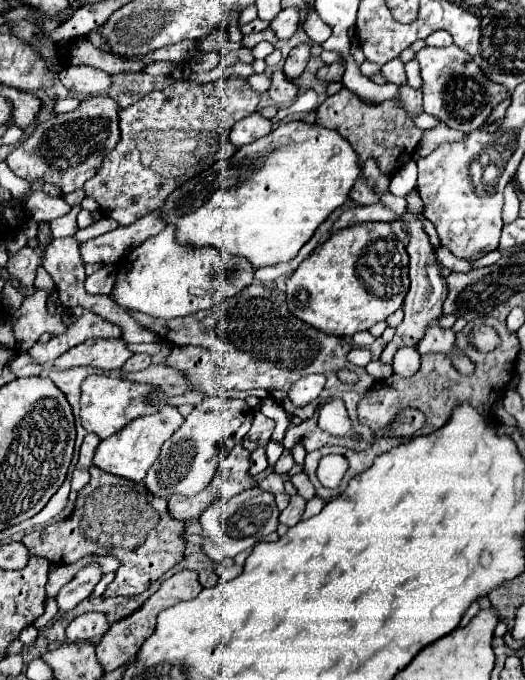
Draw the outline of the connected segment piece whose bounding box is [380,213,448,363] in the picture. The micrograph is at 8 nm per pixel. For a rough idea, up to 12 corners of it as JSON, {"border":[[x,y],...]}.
{"border":[[404,215],[410,245],[410,291],[404,319],[386,345],[382,363],[396,349],[418,345],[440,317],[446,279],[422,221]]}

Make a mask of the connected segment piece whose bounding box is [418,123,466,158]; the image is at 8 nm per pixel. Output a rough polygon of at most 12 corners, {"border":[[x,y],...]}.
{"border":[[444,123],[424,131],[420,158],[438,145],[462,141],[466,133],[448,129]]}

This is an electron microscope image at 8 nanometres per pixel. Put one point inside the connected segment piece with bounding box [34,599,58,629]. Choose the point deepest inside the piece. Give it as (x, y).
(51, 608)

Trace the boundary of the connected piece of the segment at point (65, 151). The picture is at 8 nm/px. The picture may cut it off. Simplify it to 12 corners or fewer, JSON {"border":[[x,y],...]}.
{"border":[[88,97],[36,123],[6,163],[82,189],[120,139],[118,103]]}

